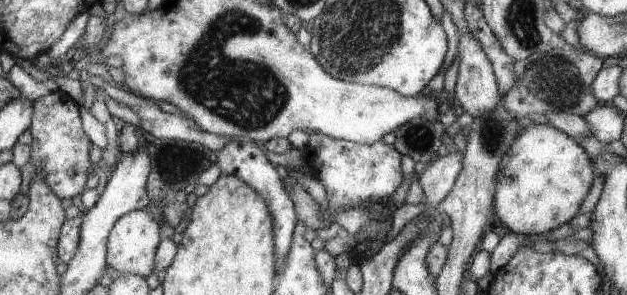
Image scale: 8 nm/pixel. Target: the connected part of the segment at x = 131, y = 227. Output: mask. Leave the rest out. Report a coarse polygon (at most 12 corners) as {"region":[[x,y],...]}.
{"region":[[148,209],[117,219],[108,267],[148,277],[158,257],[160,218]]}

